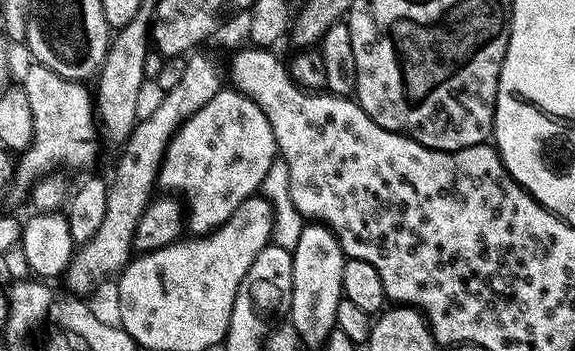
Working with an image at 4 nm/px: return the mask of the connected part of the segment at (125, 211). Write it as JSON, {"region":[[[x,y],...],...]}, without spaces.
{"region":[[[193,52],[185,58],[186,68],[179,84],[172,90],[160,95],[161,103],[138,121],[127,141],[123,144],[121,159],[117,162],[117,171],[108,181],[107,212],[103,212],[103,224],[99,224],[99,232],[91,236],[91,240],[84,243],[74,253],[73,260],[63,275],[63,282],[70,286],[72,293],[77,296],[89,296],[107,281],[116,279],[121,271],[129,265],[134,257],[133,237],[135,228],[139,228],[139,216],[149,207],[155,197],[159,183],[157,177],[165,159],[167,148],[175,136],[175,132],[211,96],[215,96],[223,89],[223,66],[216,62],[209,54]]]}

